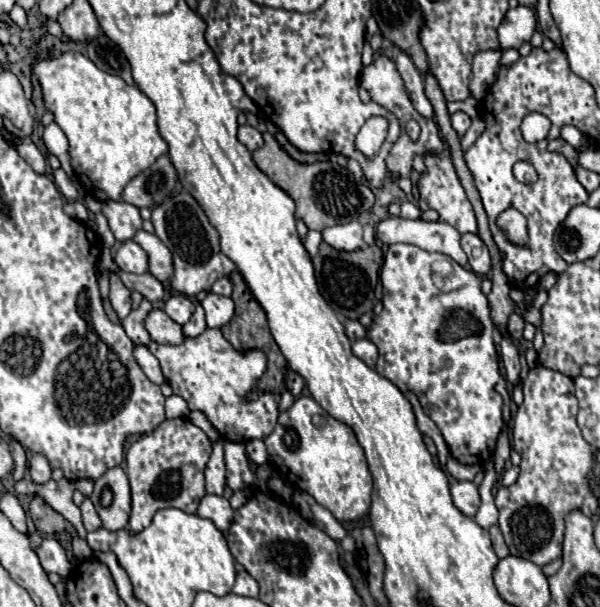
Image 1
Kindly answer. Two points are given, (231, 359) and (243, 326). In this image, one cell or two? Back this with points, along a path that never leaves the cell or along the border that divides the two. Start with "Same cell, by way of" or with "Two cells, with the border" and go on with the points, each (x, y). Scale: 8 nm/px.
Two cells, with the border (221, 328), (226, 341), (236, 351), (248, 355)

